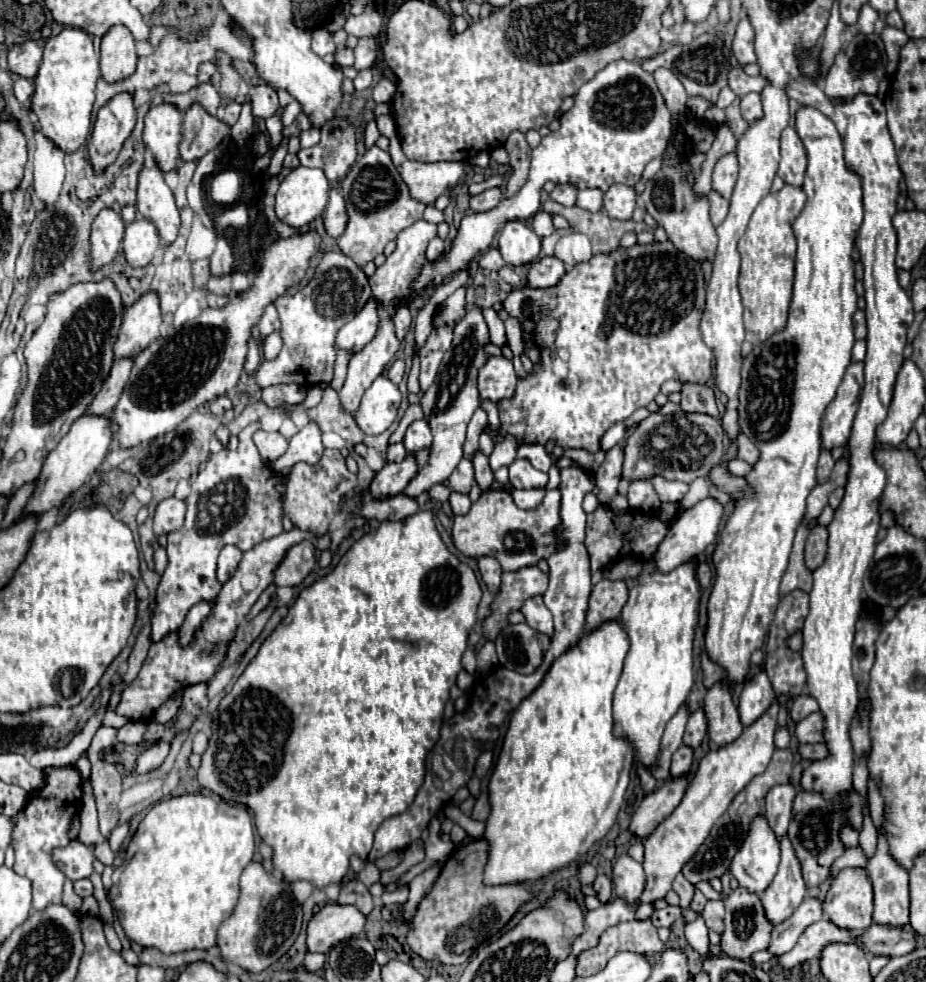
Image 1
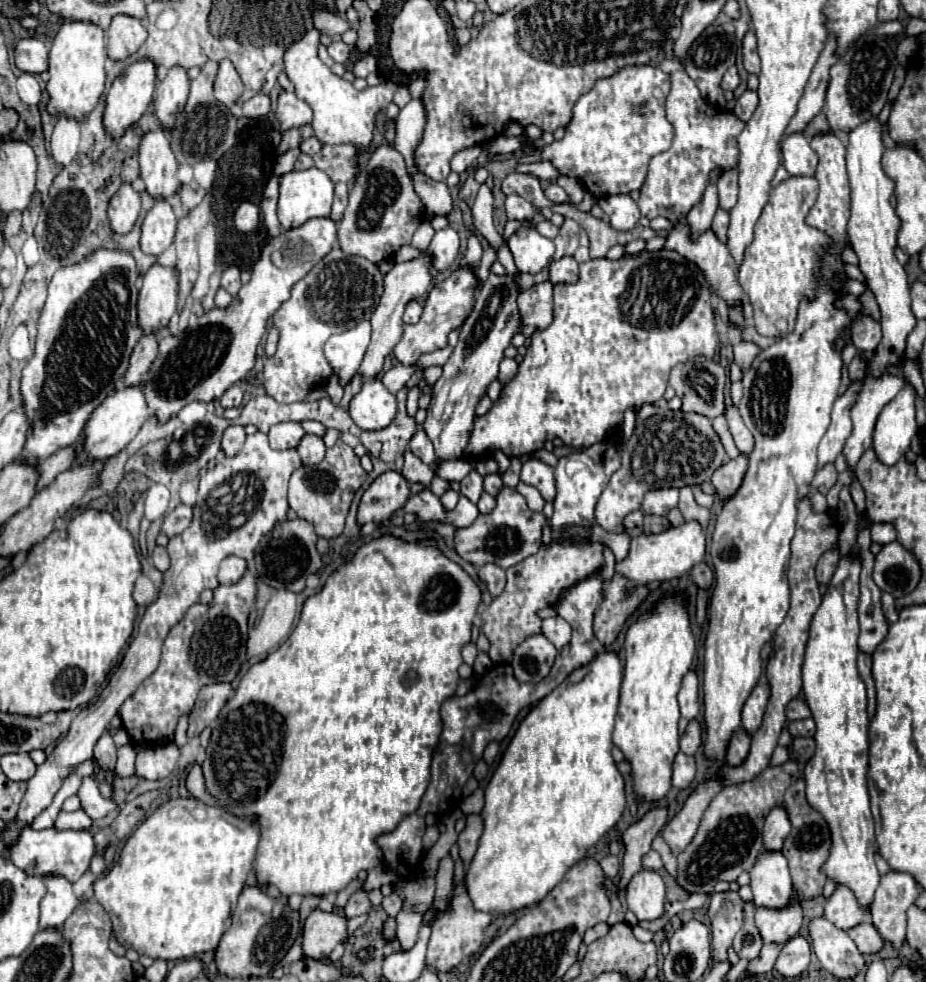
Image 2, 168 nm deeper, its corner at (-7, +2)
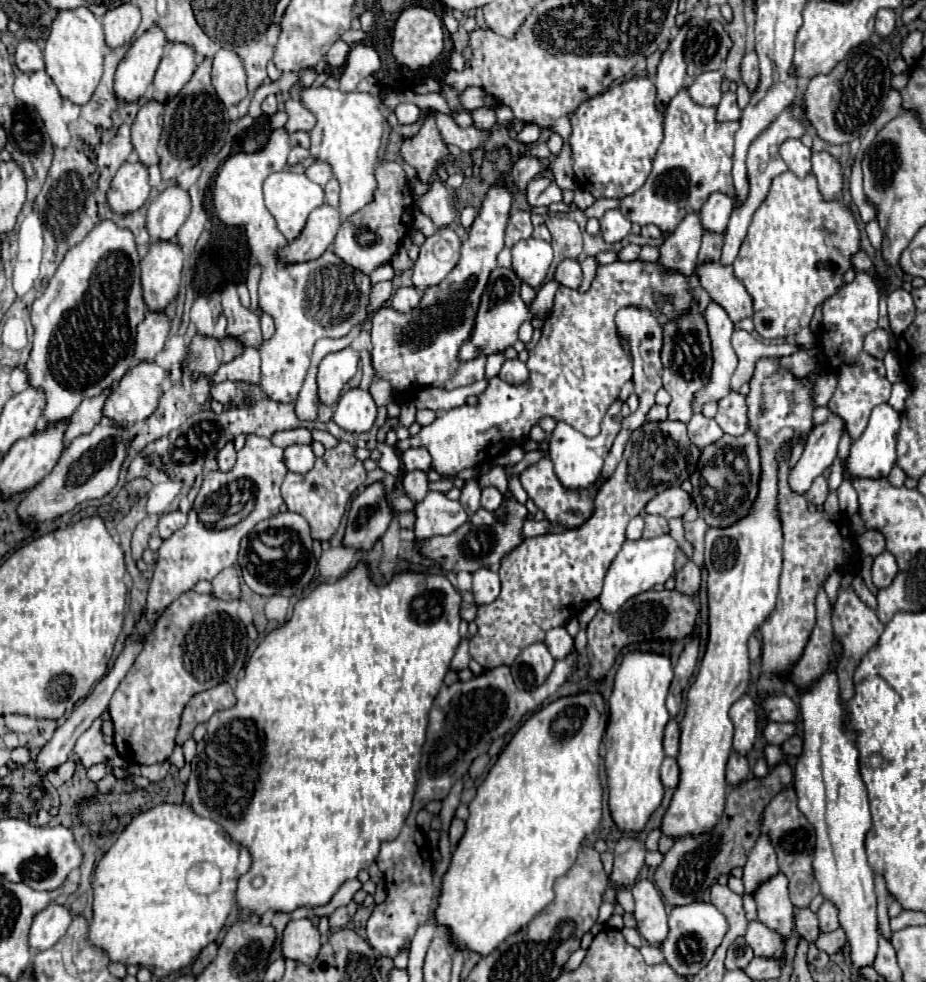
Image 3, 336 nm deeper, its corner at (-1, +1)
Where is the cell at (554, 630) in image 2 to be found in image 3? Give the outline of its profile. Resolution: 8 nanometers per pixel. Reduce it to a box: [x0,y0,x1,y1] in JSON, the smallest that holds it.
[545,628,573,660]

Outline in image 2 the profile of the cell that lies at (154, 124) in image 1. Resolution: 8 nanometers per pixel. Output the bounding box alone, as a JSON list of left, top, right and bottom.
[153,67,189,131]

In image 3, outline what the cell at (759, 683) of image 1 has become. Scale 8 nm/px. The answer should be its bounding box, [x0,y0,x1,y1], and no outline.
[729,694,757,756]

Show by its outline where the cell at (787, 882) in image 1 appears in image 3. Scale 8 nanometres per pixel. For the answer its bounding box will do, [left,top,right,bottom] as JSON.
[745,922,783,958]

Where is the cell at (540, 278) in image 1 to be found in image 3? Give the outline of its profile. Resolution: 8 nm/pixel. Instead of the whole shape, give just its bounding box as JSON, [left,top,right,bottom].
[555,260,583,288]

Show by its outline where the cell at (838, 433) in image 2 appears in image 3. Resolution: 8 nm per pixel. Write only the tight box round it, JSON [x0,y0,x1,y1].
[789,414,843,494]

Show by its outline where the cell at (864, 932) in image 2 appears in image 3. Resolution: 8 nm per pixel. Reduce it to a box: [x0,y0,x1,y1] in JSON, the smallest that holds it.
[813,928,847,954]

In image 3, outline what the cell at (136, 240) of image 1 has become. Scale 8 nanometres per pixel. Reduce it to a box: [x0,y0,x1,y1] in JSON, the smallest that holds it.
[147,184,191,240]

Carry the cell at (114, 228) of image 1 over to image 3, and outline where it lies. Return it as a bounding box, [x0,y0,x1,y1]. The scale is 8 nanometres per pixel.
[107,162,149,214]

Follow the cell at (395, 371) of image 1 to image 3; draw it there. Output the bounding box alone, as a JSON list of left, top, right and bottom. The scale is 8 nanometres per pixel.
[369,380,393,407]

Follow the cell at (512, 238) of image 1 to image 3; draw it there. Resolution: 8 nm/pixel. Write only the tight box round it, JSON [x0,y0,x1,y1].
[511,240,553,288]

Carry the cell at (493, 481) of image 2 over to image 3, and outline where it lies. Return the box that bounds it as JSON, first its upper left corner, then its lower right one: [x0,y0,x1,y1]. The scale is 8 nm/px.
[481,488,503,512]

